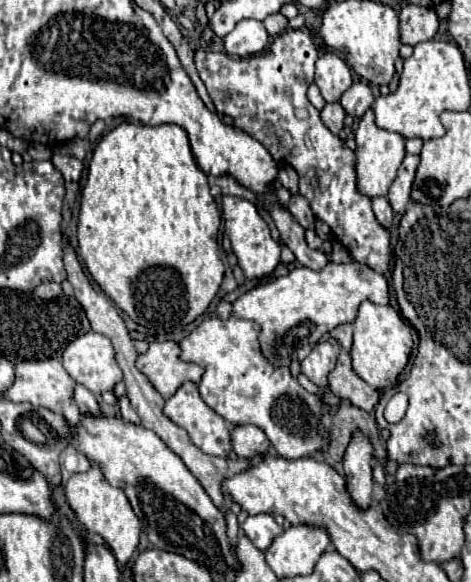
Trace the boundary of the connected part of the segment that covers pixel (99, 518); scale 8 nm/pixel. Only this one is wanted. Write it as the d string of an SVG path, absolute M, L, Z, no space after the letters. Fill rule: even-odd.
M92 466L88 472L82 474L72 474L64 484L64 494L80 524L84 524L88 532L100 534L112 546L118 566L126 564L128 558L134 554L140 538L140 522L136 520L136 514L132 512L126 494L120 488L112 486L98 466Z

